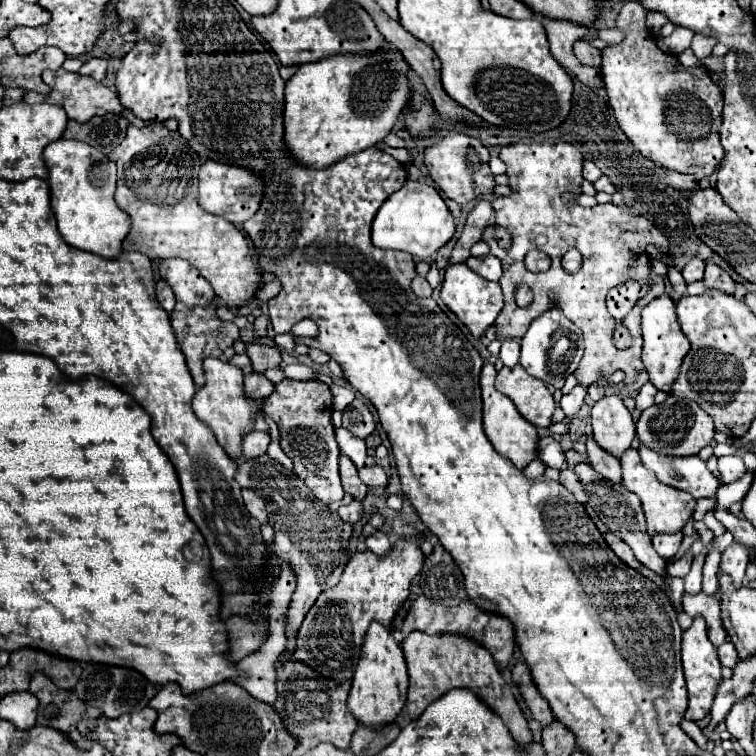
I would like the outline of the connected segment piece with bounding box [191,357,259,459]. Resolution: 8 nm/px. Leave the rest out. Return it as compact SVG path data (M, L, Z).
M207 357L203 361L205 385L197 389L191 407L201 423L205 423L217 437L219 445L235 459L241 457L241 437L253 431L253 417L259 411L259 405L243 393L243 371L225 361Z

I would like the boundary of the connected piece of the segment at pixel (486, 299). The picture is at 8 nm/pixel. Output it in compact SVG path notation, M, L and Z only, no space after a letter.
M465 263L447 265L443 287L441 287L441 299L467 325L467 329L471 331L471 335L475 339L479 339L495 323L501 309L505 307L505 299L503 299L503 291L499 287L499 283L481 279Z

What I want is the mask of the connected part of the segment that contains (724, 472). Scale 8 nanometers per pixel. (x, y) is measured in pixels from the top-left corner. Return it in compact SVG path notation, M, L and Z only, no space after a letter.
M719 457L719 473L723 483L733 483L745 475L745 465L739 457Z

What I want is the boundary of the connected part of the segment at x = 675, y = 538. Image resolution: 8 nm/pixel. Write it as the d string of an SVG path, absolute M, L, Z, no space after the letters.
M677 531L673 535L657 535L657 537L653 537L653 547L661 557L673 557L679 551L681 539L683 539L681 531Z

